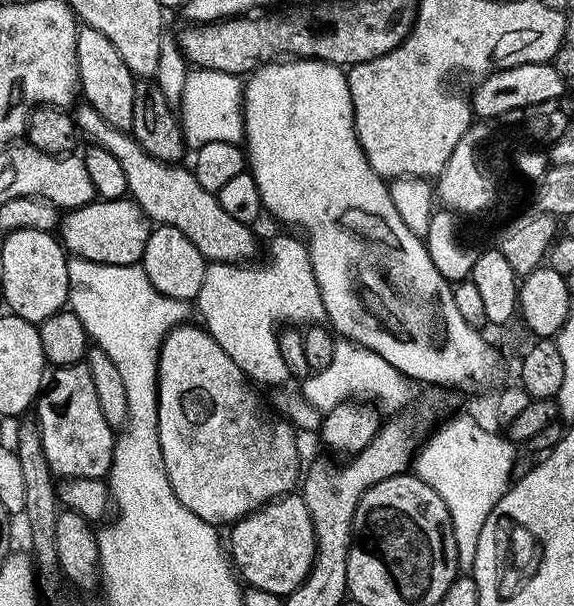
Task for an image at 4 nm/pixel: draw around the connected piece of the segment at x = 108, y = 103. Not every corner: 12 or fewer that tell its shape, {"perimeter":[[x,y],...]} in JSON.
{"perimeter":[[94,27],[76,31],[83,100],[131,130],[137,78]]}

